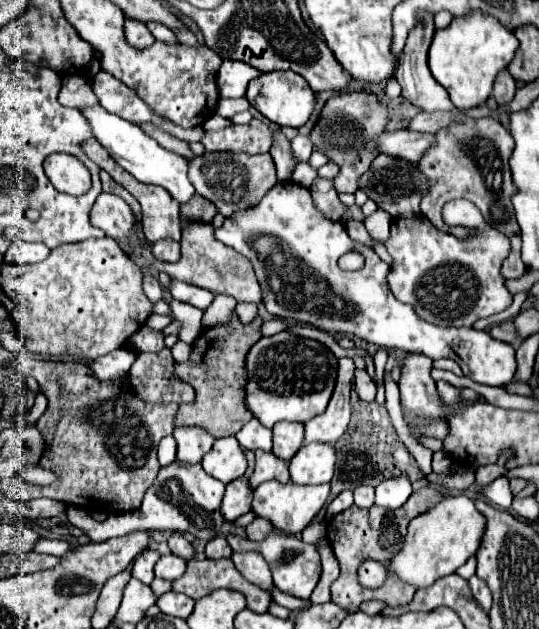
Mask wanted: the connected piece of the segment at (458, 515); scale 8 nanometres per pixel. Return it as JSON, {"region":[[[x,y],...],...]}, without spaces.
{"region":[[[447,497],[441,503],[437,503],[429,513],[423,513],[421,517],[415,517],[409,523],[407,537],[403,541],[401,551],[381,565],[379,561],[367,559],[359,565],[359,583],[369,589],[381,587],[389,577],[397,577],[403,583],[413,585],[415,589],[425,589],[433,585],[439,577],[447,577],[457,571],[471,555],[475,555],[481,535],[485,529],[485,517],[475,509],[475,503],[465,497]]]}

